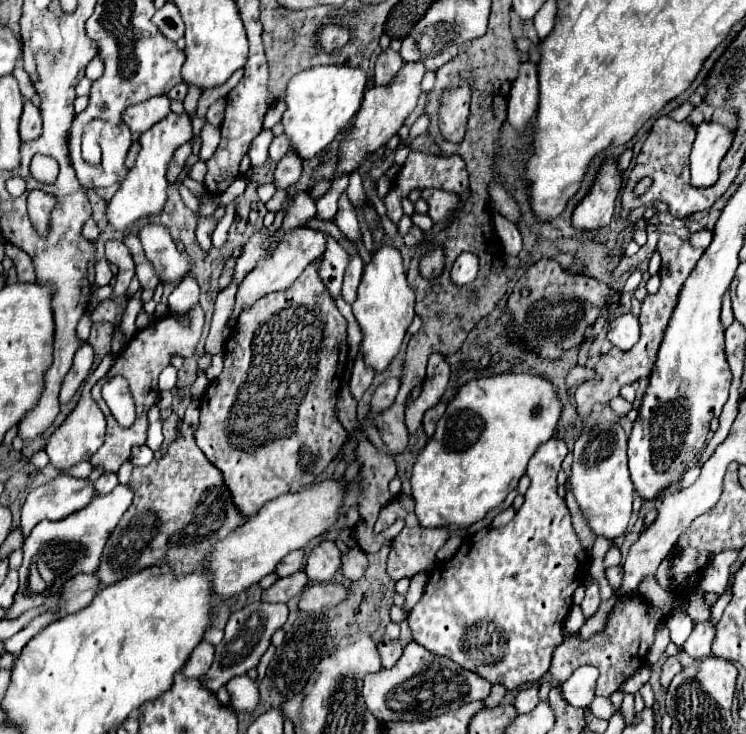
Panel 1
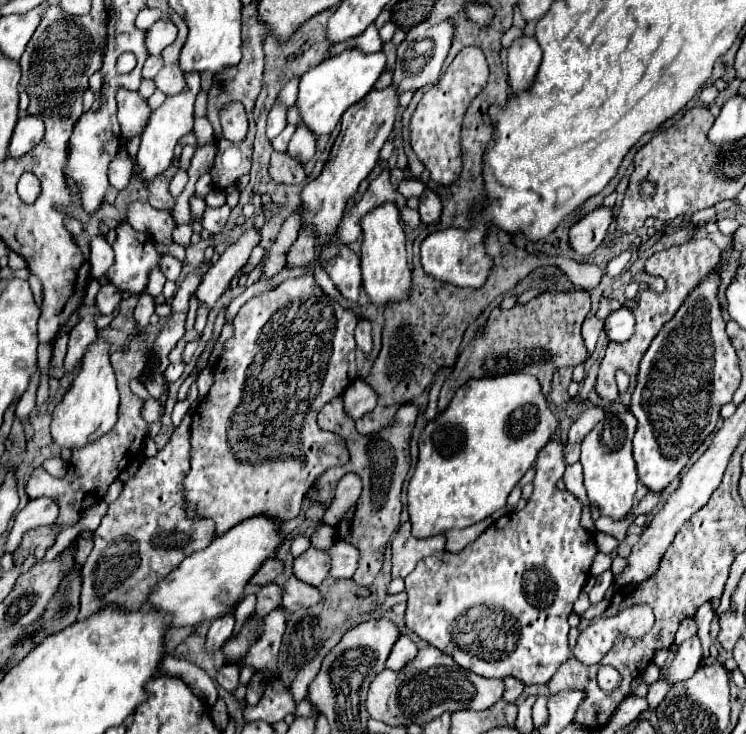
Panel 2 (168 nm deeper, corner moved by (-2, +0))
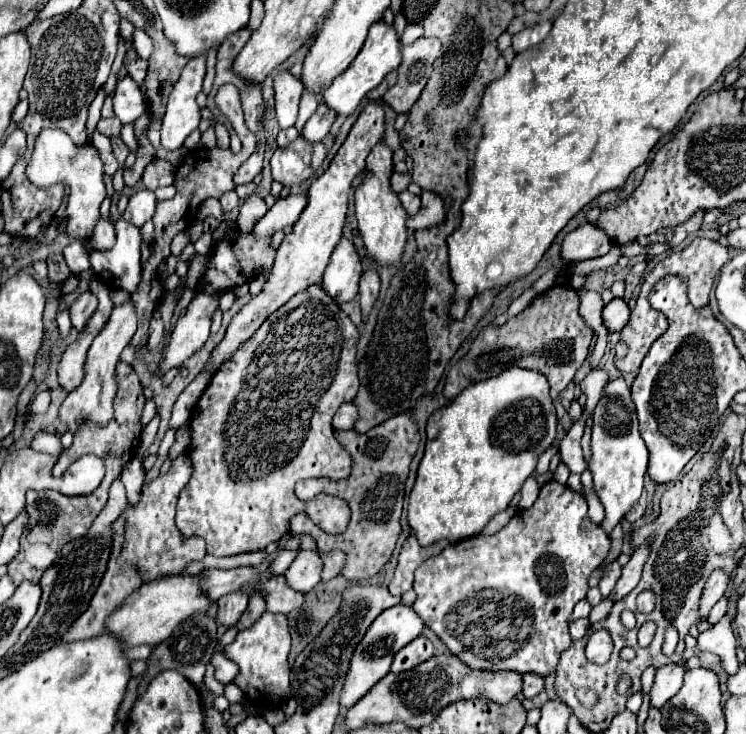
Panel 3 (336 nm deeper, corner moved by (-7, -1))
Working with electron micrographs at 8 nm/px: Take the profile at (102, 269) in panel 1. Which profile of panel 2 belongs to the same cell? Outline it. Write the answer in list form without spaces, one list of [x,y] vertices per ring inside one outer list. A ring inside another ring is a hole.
[[[96,235],[90,241],[90,259],[88,261],[90,261],[90,271],[92,271],[94,279],[102,277],[104,269],[108,269],[108,265],[112,265],[114,251],[108,245],[108,241],[106,241],[104,235]]]

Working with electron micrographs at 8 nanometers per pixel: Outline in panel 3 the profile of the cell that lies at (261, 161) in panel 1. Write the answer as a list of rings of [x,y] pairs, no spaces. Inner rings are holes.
[[[281,72],[275,76],[275,112],[279,128],[289,128],[295,124],[301,92],[303,84],[291,72]]]

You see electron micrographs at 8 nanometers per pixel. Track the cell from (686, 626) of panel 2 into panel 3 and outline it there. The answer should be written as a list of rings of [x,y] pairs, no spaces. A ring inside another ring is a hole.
[[[715,570],[715,572],[709,576],[709,580],[707,580],[705,586],[703,586],[701,598],[699,598],[699,620],[691,626],[689,634],[693,634],[693,636],[699,634],[699,626],[701,626],[703,622],[707,622],[713,604],[727,592],[727,586],[729,586],[729,580],[727,580],[725,572]]]

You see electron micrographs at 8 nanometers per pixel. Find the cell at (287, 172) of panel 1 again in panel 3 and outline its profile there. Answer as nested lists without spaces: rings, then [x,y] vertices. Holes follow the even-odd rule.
[[[319,104],[317,112],[307,120],[307,124],[301,130],[303,140],[321,142],[329,134],[329,128],[333,122],[335,122],[335,114],[329,108],[325,108],[323,104]]]

